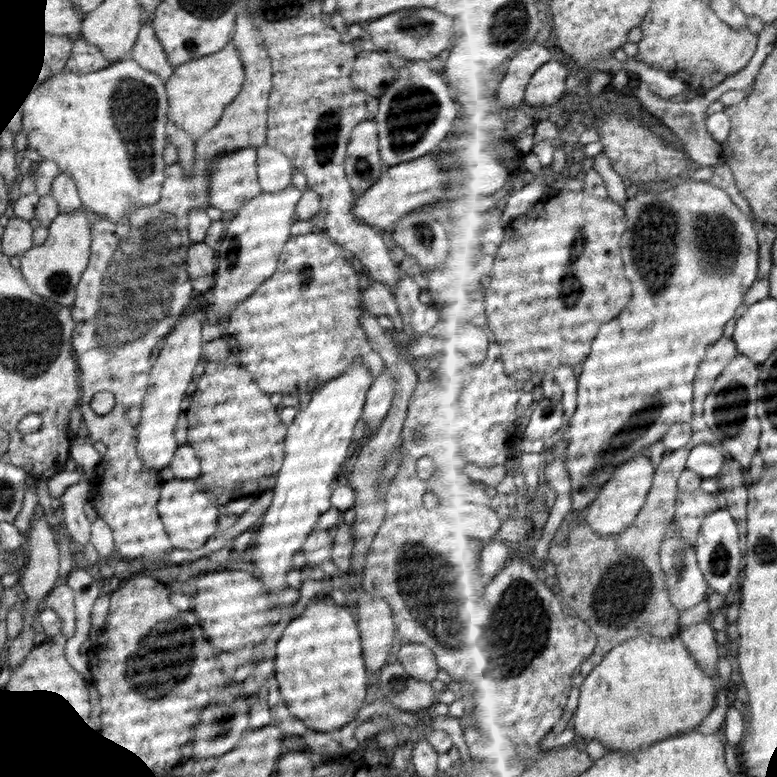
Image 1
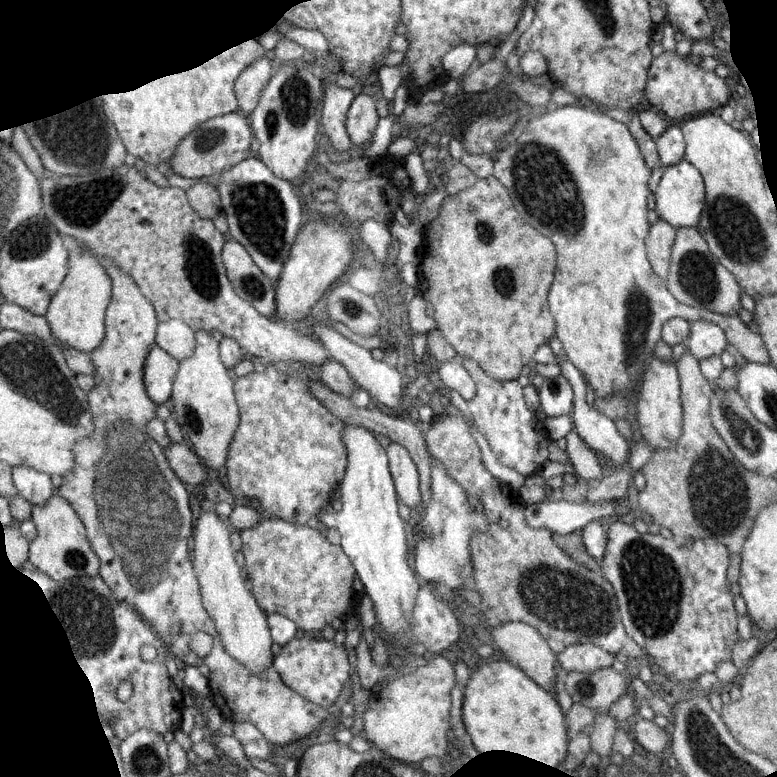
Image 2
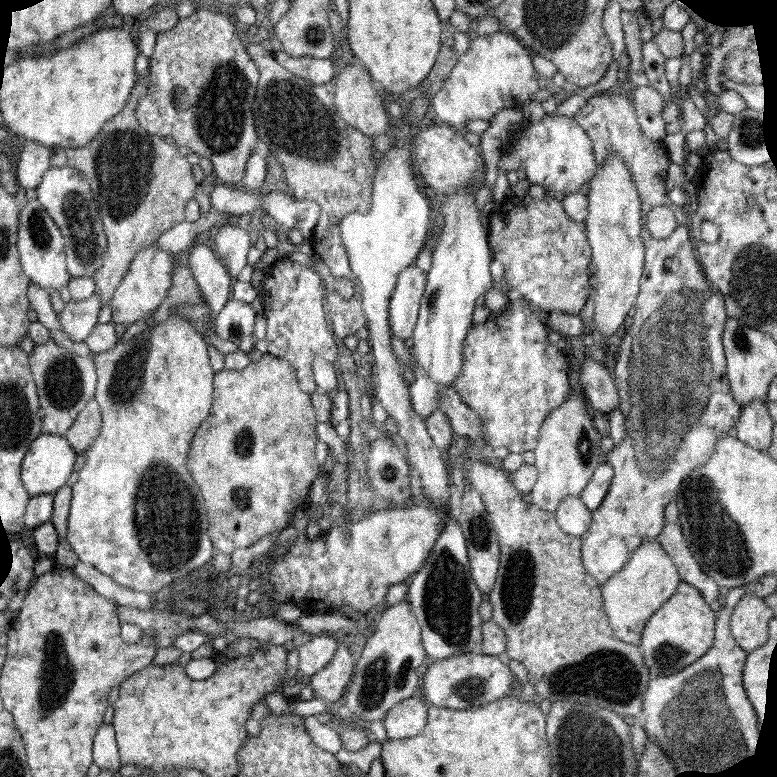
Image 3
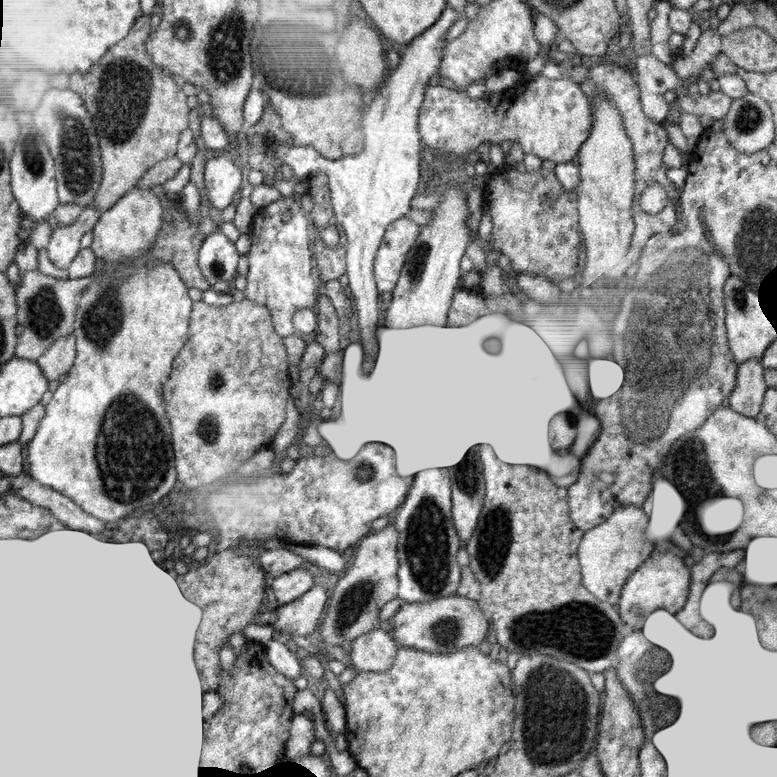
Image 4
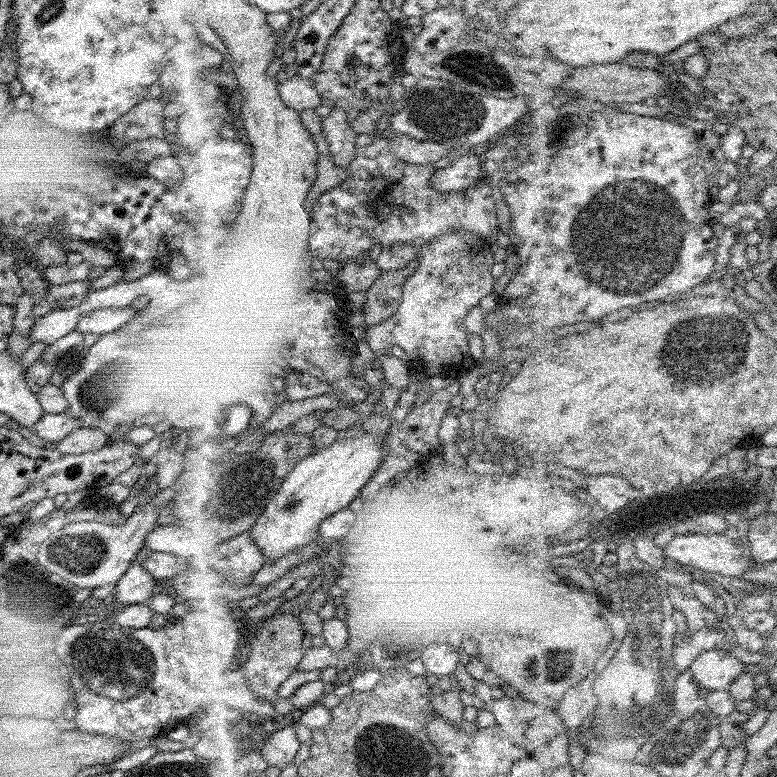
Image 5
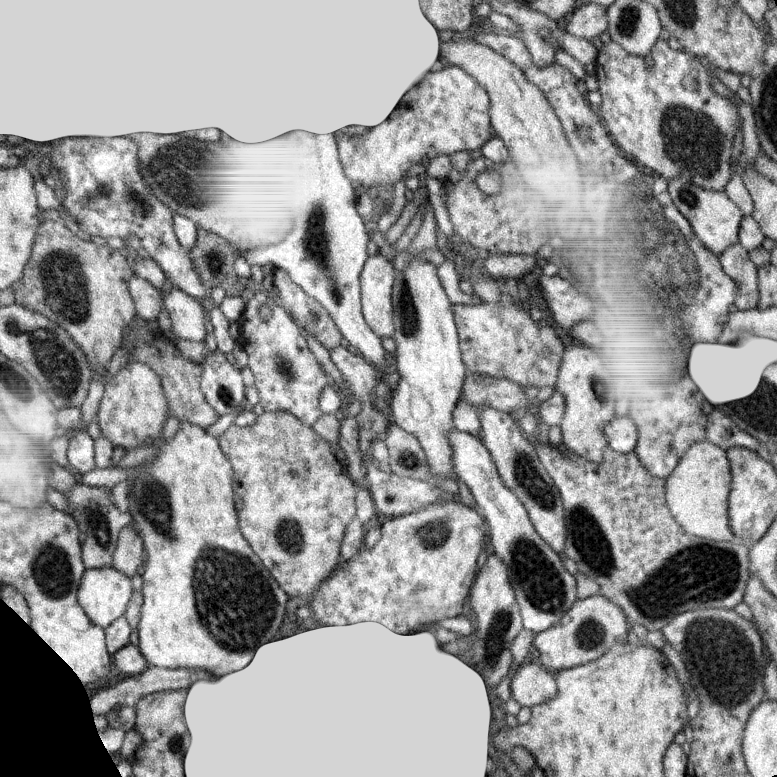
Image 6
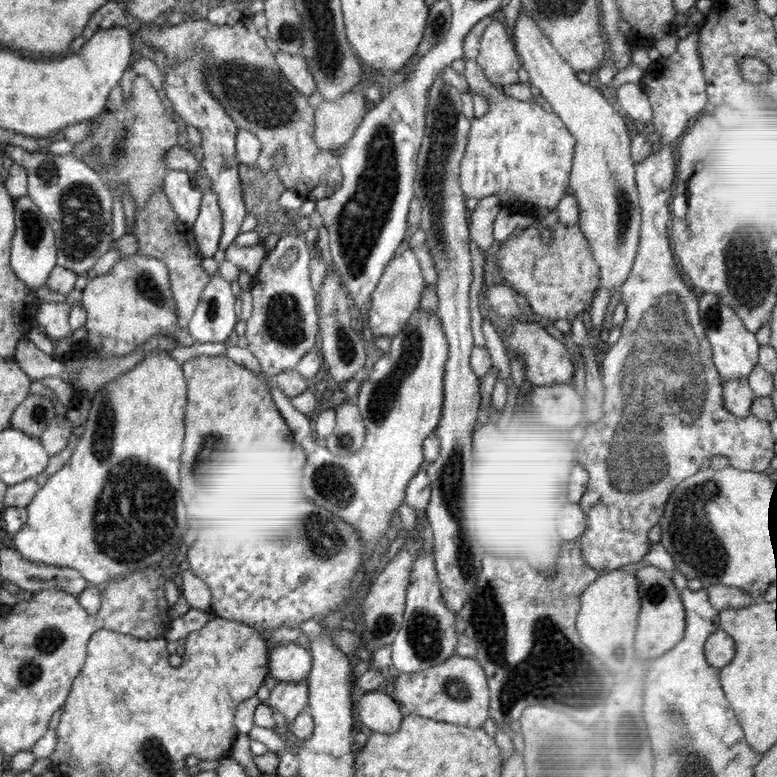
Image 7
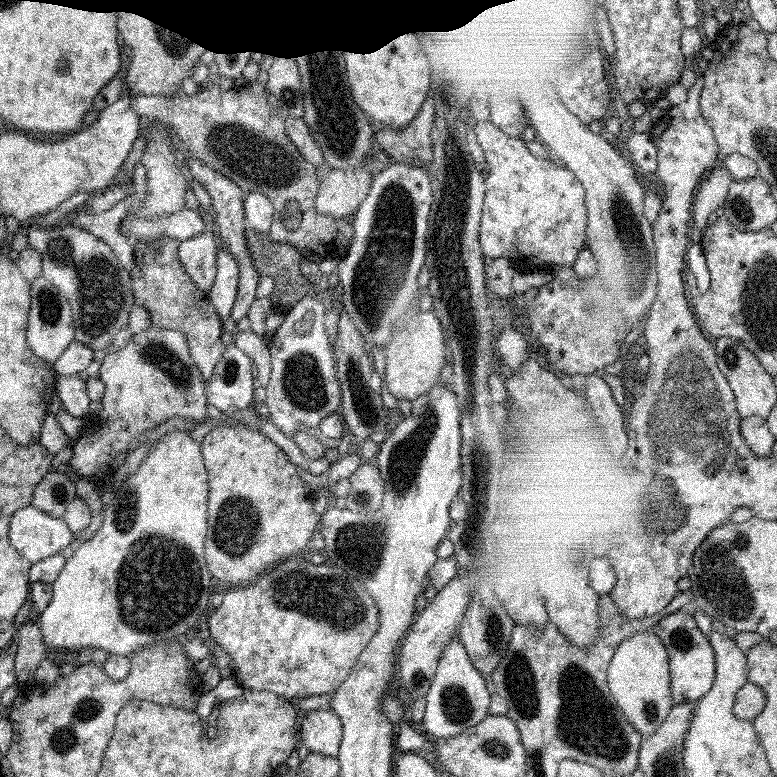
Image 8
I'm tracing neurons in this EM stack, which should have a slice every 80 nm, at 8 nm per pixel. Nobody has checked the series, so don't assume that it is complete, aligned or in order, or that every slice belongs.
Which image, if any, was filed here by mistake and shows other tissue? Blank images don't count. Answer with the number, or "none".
5

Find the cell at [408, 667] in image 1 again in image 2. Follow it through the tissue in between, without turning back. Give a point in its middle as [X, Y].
[586, 657]

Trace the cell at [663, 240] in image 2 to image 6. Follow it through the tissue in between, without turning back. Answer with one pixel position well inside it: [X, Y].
[128, 557]

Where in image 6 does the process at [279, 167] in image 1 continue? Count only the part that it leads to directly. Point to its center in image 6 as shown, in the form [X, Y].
[621, 436]

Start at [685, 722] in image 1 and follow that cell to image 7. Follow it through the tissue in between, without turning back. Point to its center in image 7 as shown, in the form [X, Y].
[37, 99]

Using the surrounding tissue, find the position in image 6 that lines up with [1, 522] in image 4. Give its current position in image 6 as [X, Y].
[150, 719]

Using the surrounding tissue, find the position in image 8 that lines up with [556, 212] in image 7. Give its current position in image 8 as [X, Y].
[570, 266]

